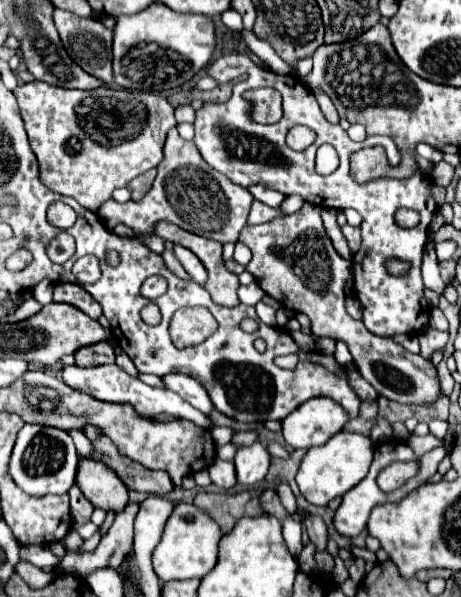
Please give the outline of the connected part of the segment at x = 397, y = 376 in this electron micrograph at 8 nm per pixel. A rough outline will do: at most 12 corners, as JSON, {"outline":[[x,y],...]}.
{"outline":[[321,208],[245,226],[247,272],[345,340],[361,376],[401,404],[433,404],[433,364],[345,310],[351,262]]}

